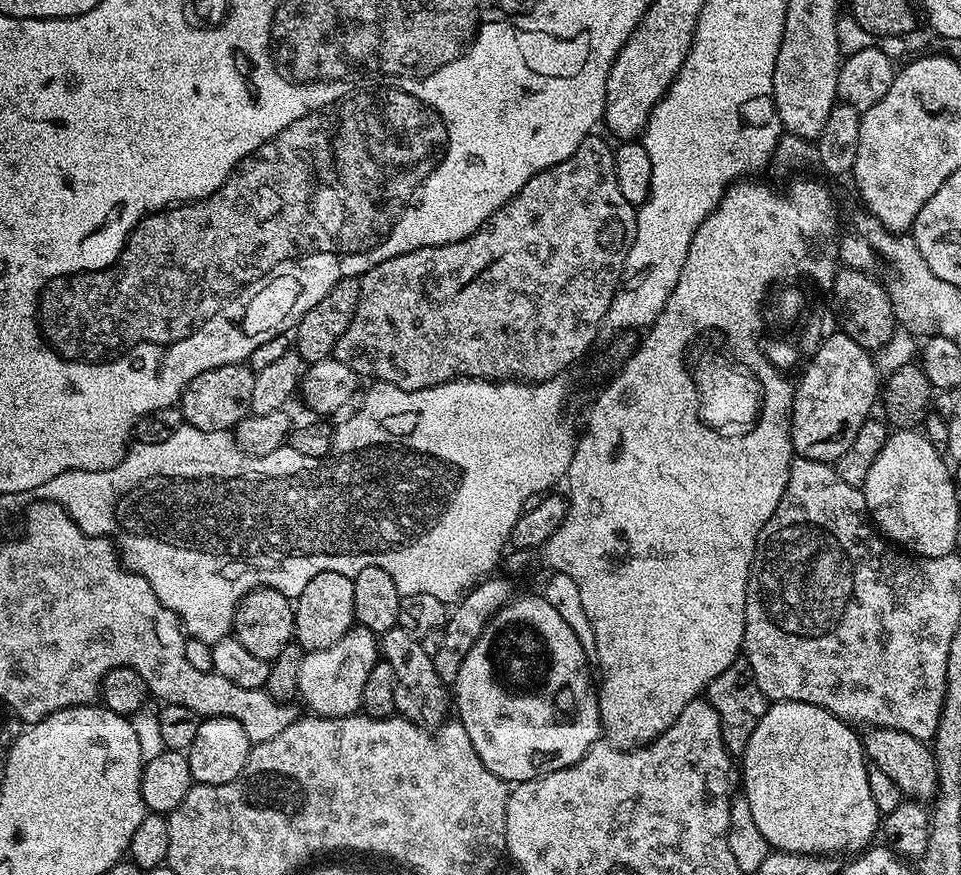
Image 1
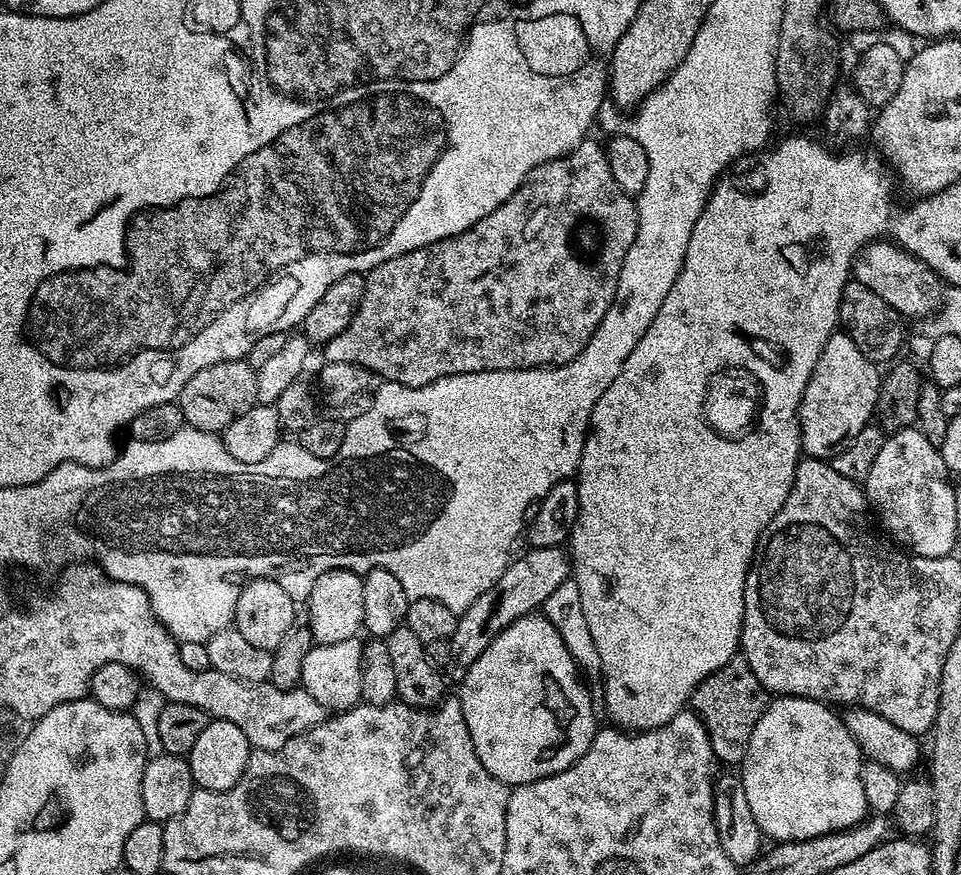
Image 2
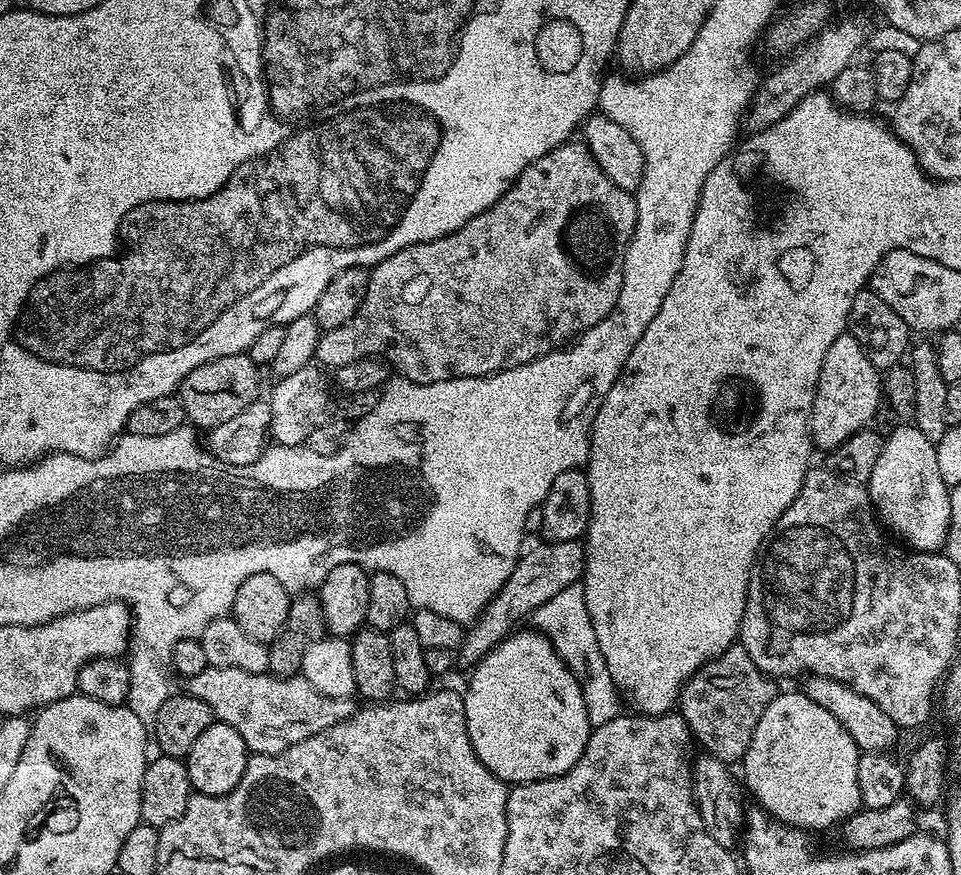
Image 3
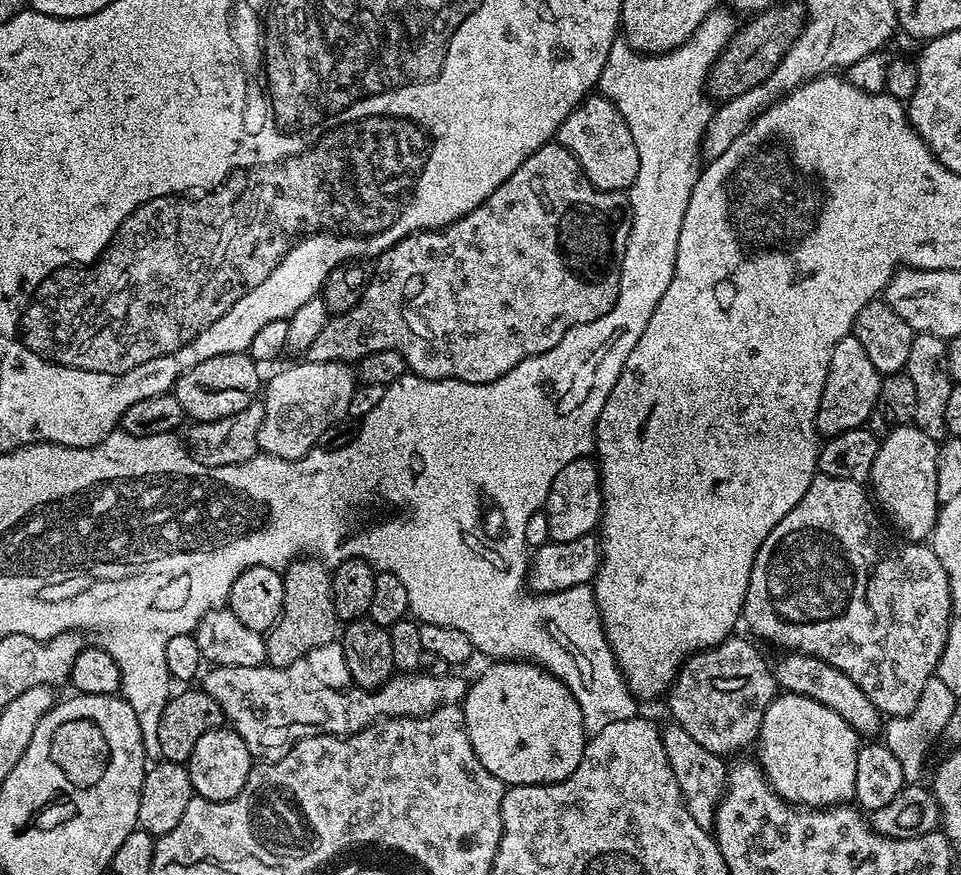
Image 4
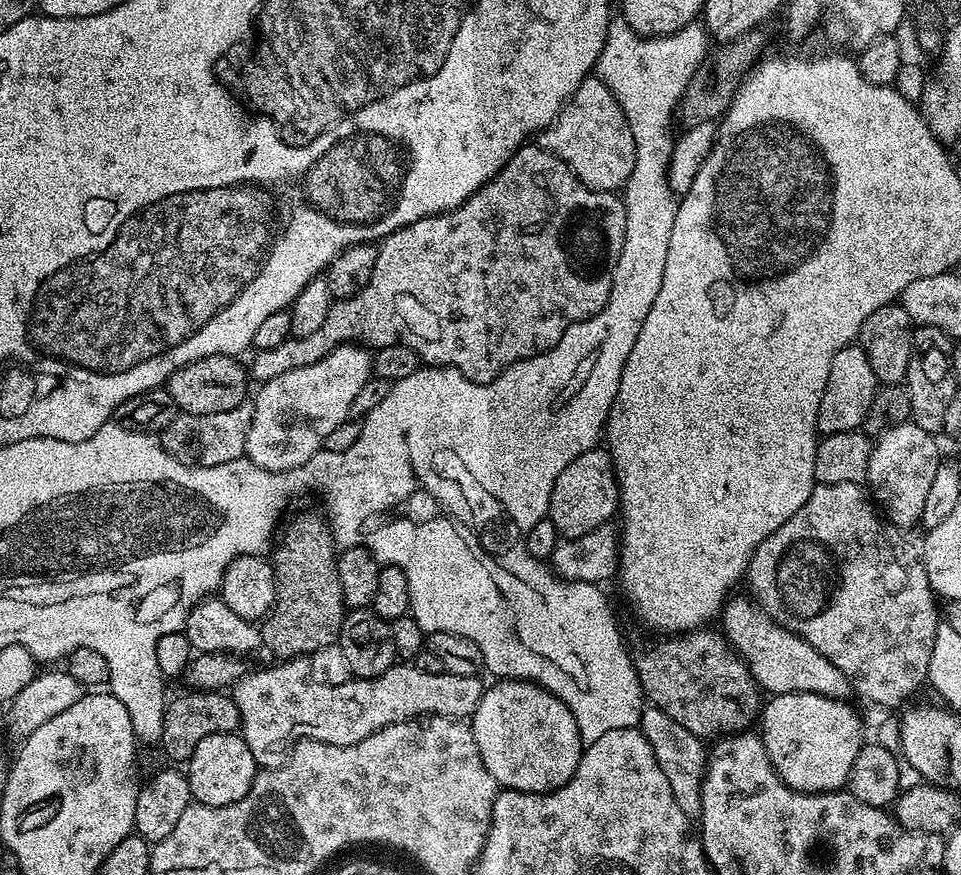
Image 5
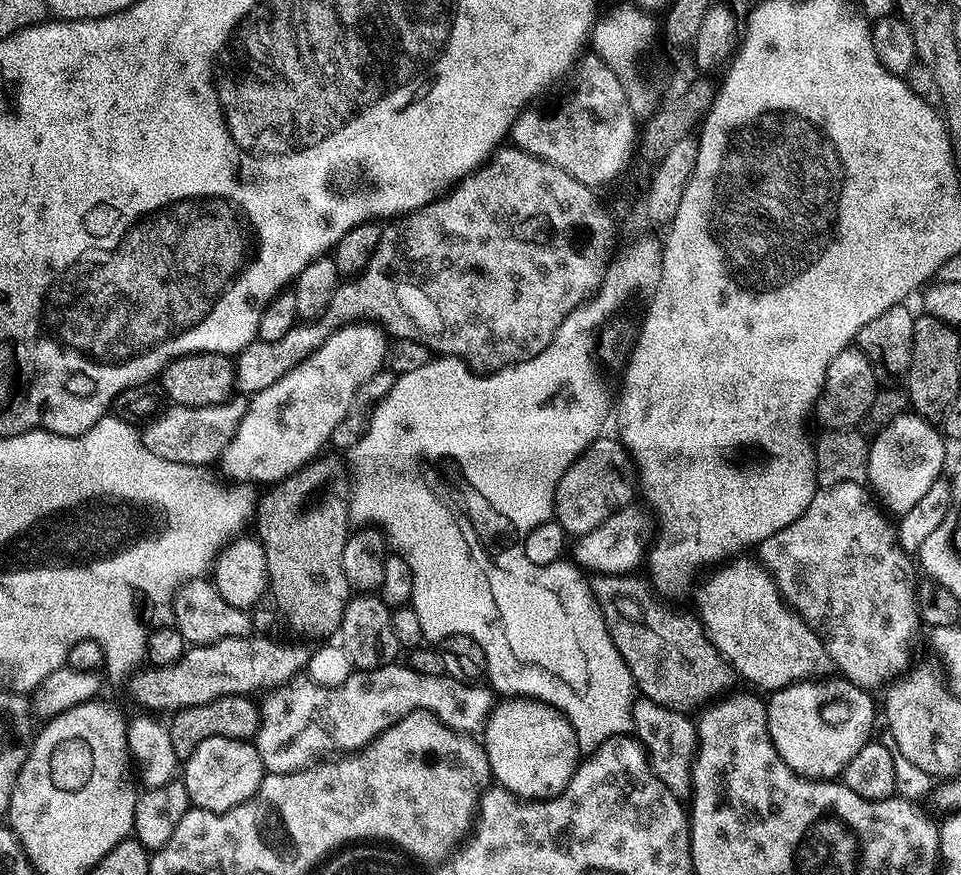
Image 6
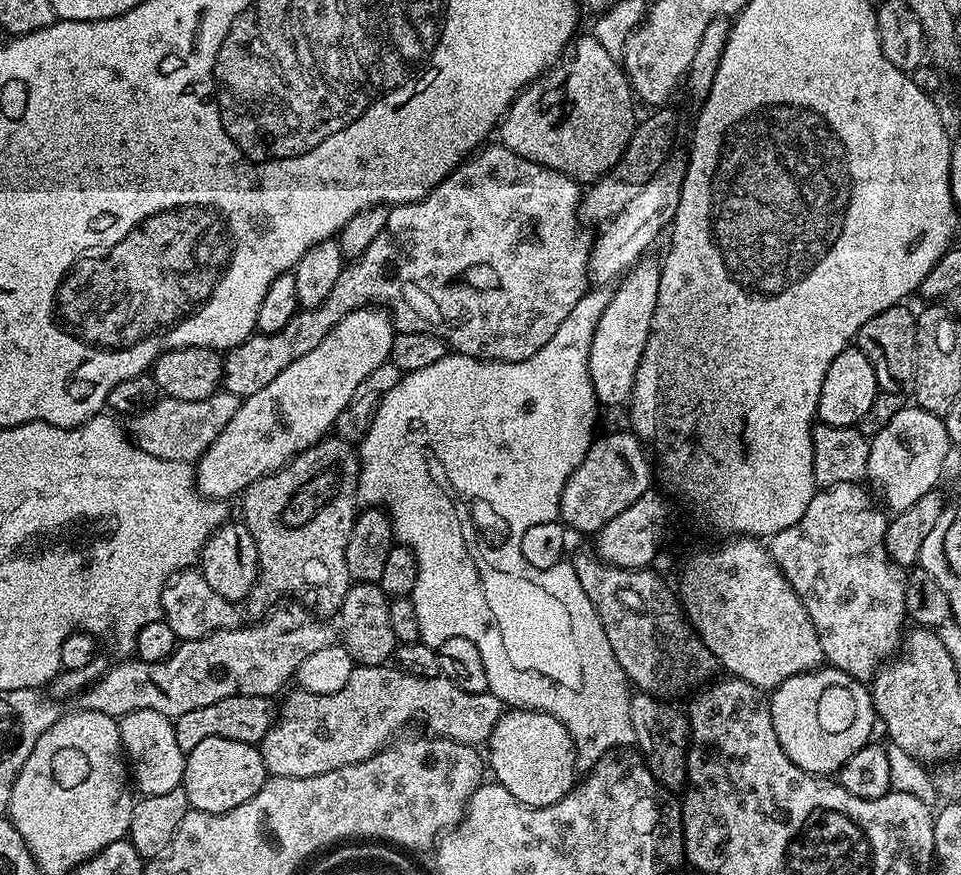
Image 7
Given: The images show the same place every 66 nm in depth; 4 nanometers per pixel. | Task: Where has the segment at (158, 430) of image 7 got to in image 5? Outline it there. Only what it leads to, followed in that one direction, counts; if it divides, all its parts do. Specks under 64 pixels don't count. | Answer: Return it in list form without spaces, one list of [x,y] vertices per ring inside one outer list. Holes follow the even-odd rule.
[[[251,399],[244,400],[234,410],[222,410],[222,414],[190,414],[181,412],[166,426],[166,430],[159,433],[160,445],[165,448],[178,462],[194,464],[197,468],[209,468],[210,466],[222,466],[226,462],[234,462],[241,459],[246,453],[246,438],[250,434],[250,424],[254,418],[254,403]]]

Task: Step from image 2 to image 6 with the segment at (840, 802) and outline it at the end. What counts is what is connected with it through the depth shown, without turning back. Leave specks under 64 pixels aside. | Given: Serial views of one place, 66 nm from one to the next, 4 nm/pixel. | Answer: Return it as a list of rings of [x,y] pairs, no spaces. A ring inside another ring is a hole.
[[[832,678],[827,682],[805,682],[792,684],[788,688],[779,688],[767,697],[768,729],[770,738],[778,754],[794,770],[797,776],[806,776],[809,780],[835,781],[843,773],[844,767],[873,739],[872,727],[878,720],[878,704],[871,700],[863,688],[856,688],[843,678]]]

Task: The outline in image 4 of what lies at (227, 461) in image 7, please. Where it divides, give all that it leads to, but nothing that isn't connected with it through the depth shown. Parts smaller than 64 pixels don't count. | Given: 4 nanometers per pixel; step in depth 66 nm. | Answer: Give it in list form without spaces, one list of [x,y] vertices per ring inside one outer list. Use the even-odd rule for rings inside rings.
[[[304,360],[299,363],[274,373],[269,380],[267,377],[266,383],[263,385],[264,417],[262,418],[262,430],[258,430],[258,442],[263,455],[277,456],[283,460],[300,460],[307,452],[313,451],[320,444],[322,434],[326,434],[326,430],[330,430],[330,426],[334,426],[339,420],[348,416],[350,398],[358,386],[353,369],[347,363],[338,360],[334,362]]]

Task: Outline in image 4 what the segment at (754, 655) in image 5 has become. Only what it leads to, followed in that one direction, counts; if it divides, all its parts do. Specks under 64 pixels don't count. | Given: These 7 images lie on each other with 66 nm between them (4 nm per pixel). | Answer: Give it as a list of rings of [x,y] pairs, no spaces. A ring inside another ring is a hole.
[[[790,652],[781,657],[781,660],[774,664],[774,671],[777,685],[785,693],[805,696],[814,702],[822,702],[822,706],[830,706],[834,714],[850,722],[856,735],[861,738],[875,737],[872,735],[881,731],[882,713],[874,706],[874,702],[870,702],[870,698],[866,698],[866,694],[862,694],[862,690],[858,690],[858,686],[854,686],[854,682],[850,682],[850,678],[846,678],[846,674],[842,674],[842,670],[834,670],[830,662],[822,662],[804,652]]]

